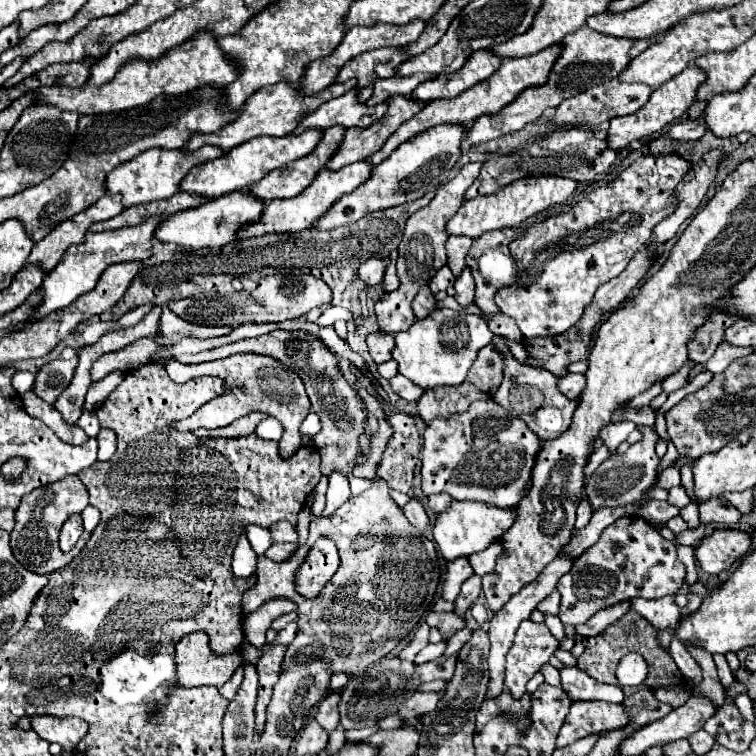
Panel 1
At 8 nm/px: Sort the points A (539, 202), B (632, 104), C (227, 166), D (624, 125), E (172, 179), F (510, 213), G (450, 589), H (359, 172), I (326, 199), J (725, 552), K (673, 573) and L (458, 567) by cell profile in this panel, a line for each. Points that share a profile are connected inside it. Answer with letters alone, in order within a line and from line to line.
A F
B
C
D
E
G L
H I
J
K

